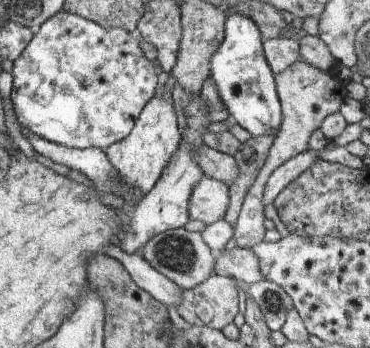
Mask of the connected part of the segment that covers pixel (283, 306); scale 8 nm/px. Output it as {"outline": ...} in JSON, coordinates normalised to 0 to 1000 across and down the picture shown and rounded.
{"outline":[[[708,805],[668,822],[668,839],[716,897],[732,951],[762,945],[778,899],[795,888],[792,859],[765,825],[730,805]]]}

